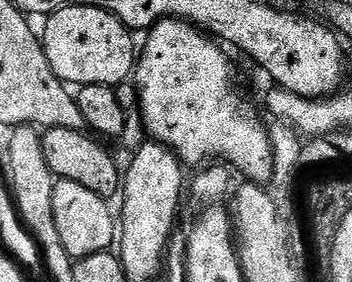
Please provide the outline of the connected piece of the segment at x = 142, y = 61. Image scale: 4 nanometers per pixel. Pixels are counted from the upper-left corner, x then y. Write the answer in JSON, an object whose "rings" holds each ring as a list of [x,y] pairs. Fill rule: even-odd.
{"rings":[[[173,18],[161,20],[145,36],[146,45],[143,48],[141,45],[136,60],[136,81],[142,120],[150,135],[147,137],[171,148],[183,165],[202,166],[207,162],[225,162],[235,173],[243,172],[246,175],[243,177],[249,183],[269,185],[269,180],[273,181],[275,175],[267,125],[262,124],[257,110],[246,101],[245,94],[234,88],[234,68],[229,58],[222,53],[223,45],[211,39],[201,28]]]}

